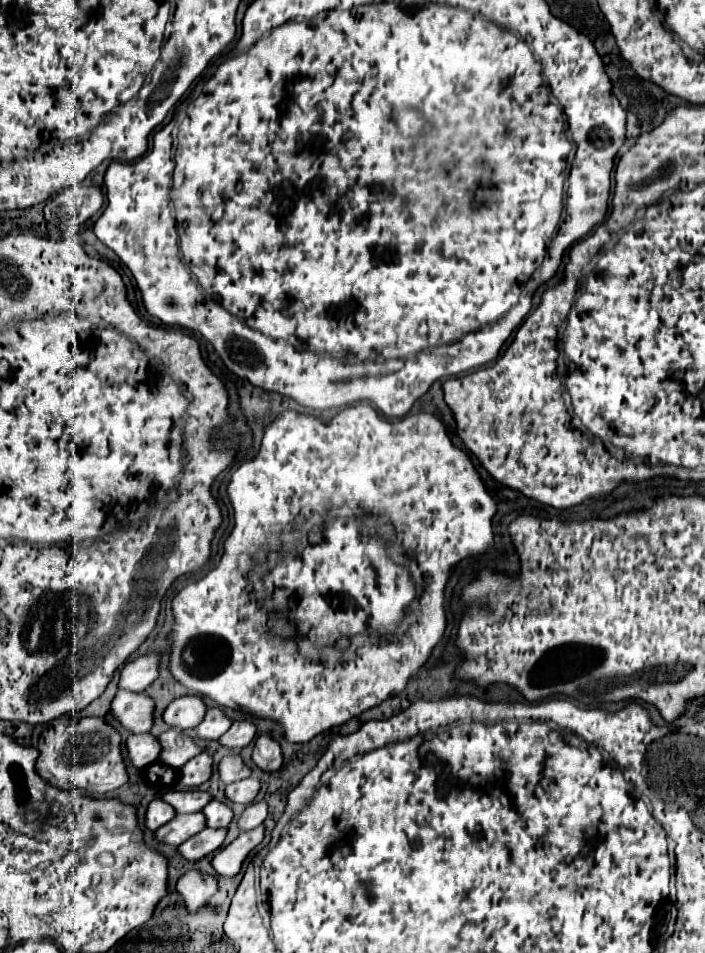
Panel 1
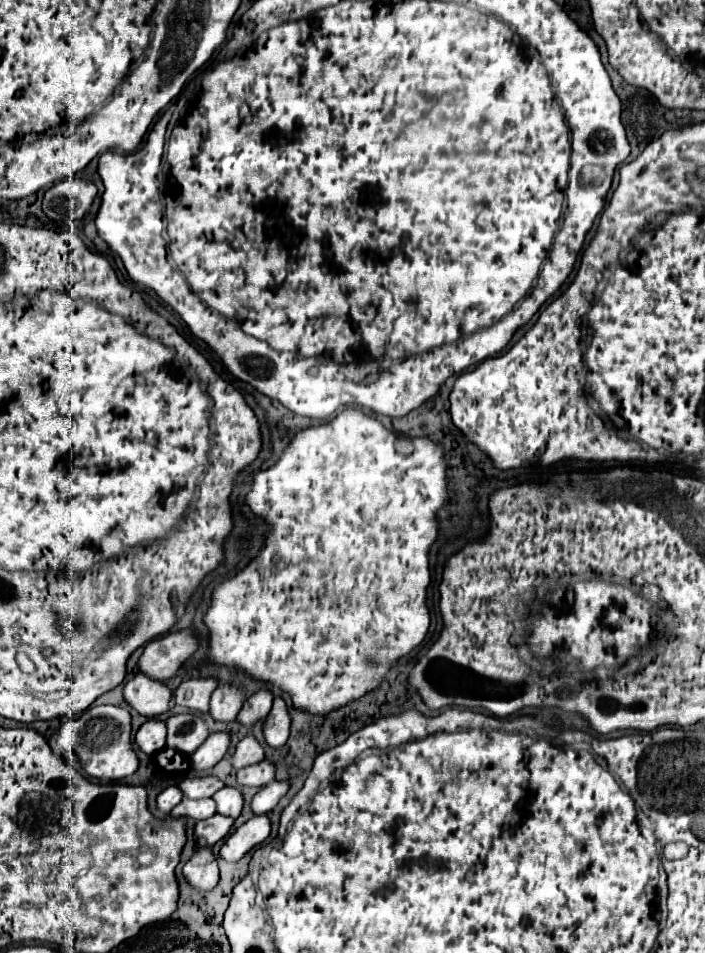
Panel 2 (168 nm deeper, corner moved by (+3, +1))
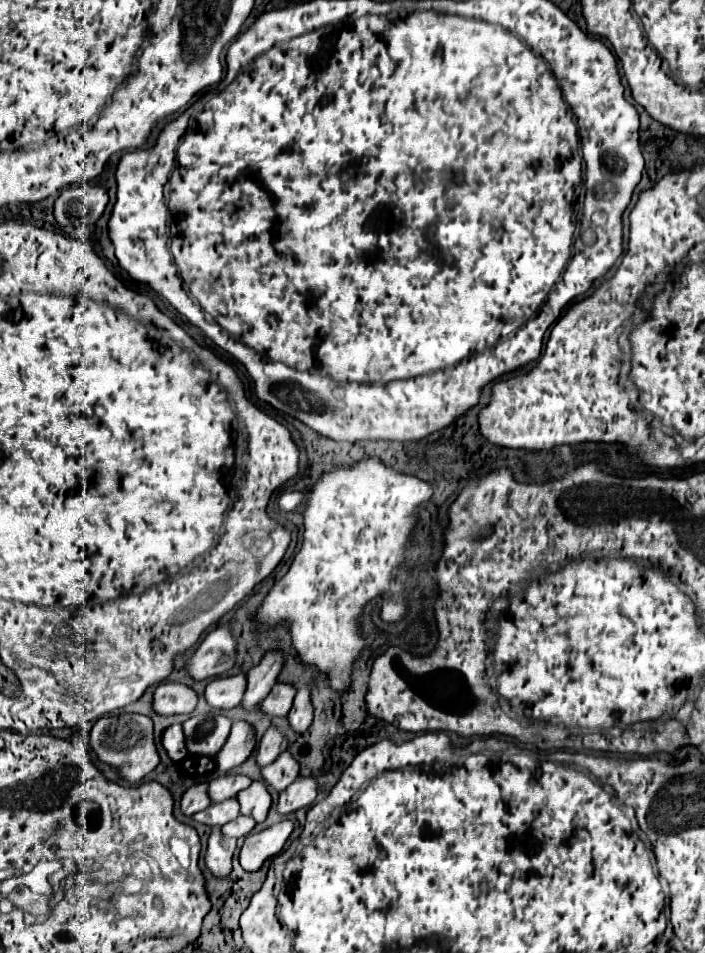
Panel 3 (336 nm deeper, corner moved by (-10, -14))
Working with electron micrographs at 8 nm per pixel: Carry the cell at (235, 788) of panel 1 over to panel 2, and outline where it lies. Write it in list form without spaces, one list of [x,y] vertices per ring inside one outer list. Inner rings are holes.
[[[264,759],[256,765],[248,765],[244,769],[238,771],[238,785],[250,785],[250,787],[264,787],[266,783],[270,783],[274,779],[276,767],[272,761]]]

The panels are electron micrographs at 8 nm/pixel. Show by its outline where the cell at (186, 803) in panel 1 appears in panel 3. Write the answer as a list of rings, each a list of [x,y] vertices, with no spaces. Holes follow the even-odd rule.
[[[221,776],[209,782],[209,796],[211,802],[223,802],[229,798],[235,798],[241,790],[245,790],[251,784],[247,776]]]

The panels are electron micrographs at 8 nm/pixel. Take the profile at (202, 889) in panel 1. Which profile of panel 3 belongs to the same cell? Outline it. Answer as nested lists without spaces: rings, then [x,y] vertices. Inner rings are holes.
[[[217,826],[211,828],[209,846],[207,846],[207,854],[205,854],[205,868],[215,878],[221,880],[231,874],[233,852],[235,852],[235,838],[225,838]]]

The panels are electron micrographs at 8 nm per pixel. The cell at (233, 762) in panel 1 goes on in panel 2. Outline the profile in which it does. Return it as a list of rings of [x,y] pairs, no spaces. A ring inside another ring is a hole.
[[[246,735],[238,745],[236,745],[236,751],[232,755],[232,767],[234,769],[242,769],[246,765],[254,765],[258,761],[264,759],[264,747],[262,743],[258,743],[256,737],[252,735]]]

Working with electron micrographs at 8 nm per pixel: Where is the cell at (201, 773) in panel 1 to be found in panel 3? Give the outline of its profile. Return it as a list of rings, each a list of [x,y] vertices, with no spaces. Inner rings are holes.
[[[235,722],[225,746],[219,750],[215,762],[217,772],[227,774],[229,770],[241,766],[255,748],[255,730],[247,722]]]

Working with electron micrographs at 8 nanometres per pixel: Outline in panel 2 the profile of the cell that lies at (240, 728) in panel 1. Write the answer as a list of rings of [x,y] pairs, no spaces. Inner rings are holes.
[[[258,689],[254,695],[250,695],[242,707],[242,711],[238,713],[238,721],[242,725],[252,727],[258,719],[264,719],[270,713],[272,707],[272,691],[270,689]]]

